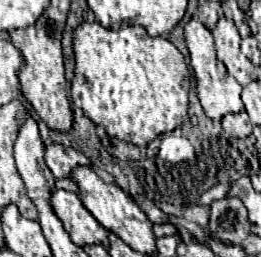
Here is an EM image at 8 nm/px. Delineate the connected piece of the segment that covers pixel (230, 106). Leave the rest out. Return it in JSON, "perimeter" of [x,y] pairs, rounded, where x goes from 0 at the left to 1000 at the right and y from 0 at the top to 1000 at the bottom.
{"perimeter":[[[732,70],[709,93],[709,163],[716,163],[724,210],[732,210],[732,257],[739,257],[739,288],[747,288],[747,311],[755,311],[755,374],[770,389],[770,412],[778,412],[785,444],[808,467],[839,475],[862,444],[916,436],[931,420],[931,397],[923,397],[923,327],[908,311],[870,311],[862,257],[824,218],[816,140],[785,109],[785,93],[762,86],[755,70]]]}

